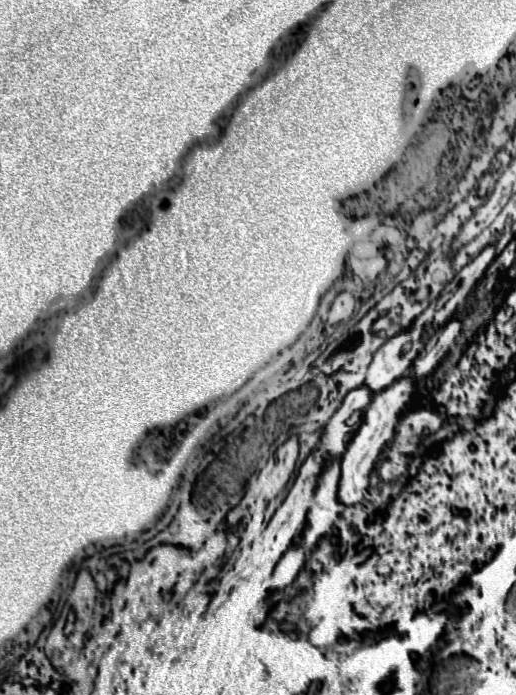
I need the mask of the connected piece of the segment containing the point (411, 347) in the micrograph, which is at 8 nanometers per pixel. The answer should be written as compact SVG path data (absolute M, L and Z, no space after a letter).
M405 330L393 340L387 340L373 356L373 362L369 364L365 386L371 392L381 392L387 386L391 386L395 380L405 376L417 356L417 352L423 348L423 338L415 338L413 330Z

